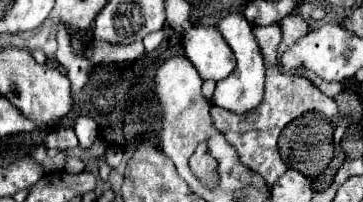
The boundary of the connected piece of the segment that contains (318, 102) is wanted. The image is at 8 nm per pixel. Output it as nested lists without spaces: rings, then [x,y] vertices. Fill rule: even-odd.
[[[278,24],[254,26],[252,32],[260,44],[264,64],[266,64],[266,86],[264,86],[262,104],[254,112],[246,112],[246,116],[236,116],[234,112],[226,112],[224,108],[212,106],[212,118],[214,118],[214,126],[238,150],[240,162],[244,166],[248,166],[250,170],[258,172],[268,182],[268,186],[272,186],[286,172],[286,164],[282,162],[278,144],[276,144],[284,126],[290,120],[294,120],[296,116],[304,114],[306,110],[316,110],[328,118],[338,118],[340,112],[338,112],[334,98],[324,96],[324,92],[318,92],[318,88],[308,78],[298,76],[298,74],[288,74],[282,70],[282,66],[278,64],[278,46],[280,46],[280,26]]]

